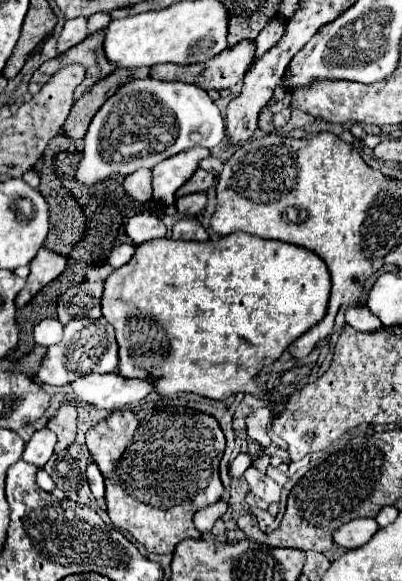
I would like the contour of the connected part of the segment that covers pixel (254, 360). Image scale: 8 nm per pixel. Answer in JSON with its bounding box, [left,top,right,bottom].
[101,232,331,400]

